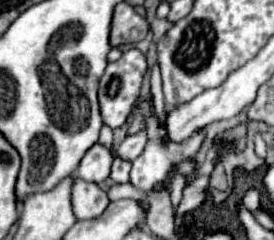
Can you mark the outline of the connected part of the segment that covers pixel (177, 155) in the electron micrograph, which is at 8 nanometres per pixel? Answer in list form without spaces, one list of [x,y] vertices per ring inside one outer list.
[[[153,96],[141,100],[141,102],[139,102],[139,110],[141,110],[143,118],[145,118],[145,126],[143,126],[143,128],[145,128],[145,132],[147,132],[147,146],[145,146],[145,150],[141,152],[141,156],[135,158],[135,162],[133,162],[133,168],[131,168],[131,184],[137,186],[137,188],[143,188],[143,190],[147,190],[147,192],[151,192],[153,186],[155,186],[155,182],[163,182],[163,180],[167,178],[169,170],[171,170],[177,162],[181,162],[181,160],[185,160],[185,158],[191,158],[191,156],[195,156],[195,154],[201,150],[201,144],[203,144],[203,140],[205,140],[205,130],[203,130],[203,128],[201,128],[201,130],[195,130],[189,138],[185,138],[185,140],[181,140],[181,142],[173,142],[173,140],[169,140],[169,136],[167,136],[167,126],[165,126],[165,122],[159,122],[159,118],[157,118],[157,114],[155,114]]]

